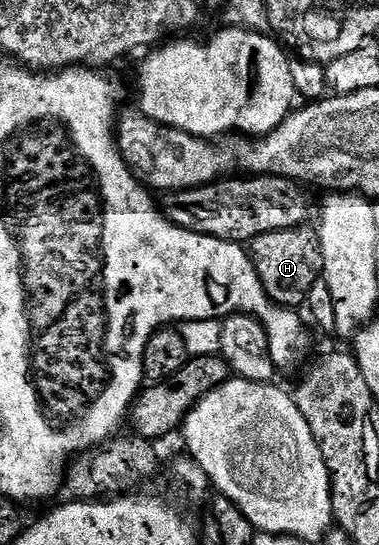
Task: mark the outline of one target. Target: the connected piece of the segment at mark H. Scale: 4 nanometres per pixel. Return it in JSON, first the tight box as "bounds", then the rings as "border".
{"bounds":[248,225,324,310],"border":[[[298,225],[294,229],[268,231],[255,241],[249,242],[248,252],[267,297],[275,305],[283,305],[284,308],[292,310],[305,306],[312,287],[317,280],[322,279],[324,251],[317,228]]]}

